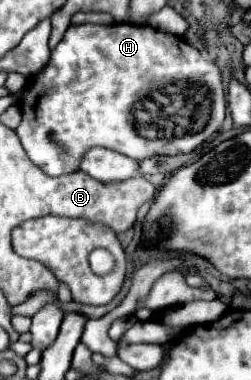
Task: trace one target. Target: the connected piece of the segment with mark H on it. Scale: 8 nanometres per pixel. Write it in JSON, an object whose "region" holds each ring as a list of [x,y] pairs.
{"region":[[[82,23],[82,25],[70,25],[64,33],[60,45],[52,51],[52,57],[42,69],[42,73],[32,77],[30,87],[26,89],[26,97],[22,97],[22,123],[18,125],[16,133],[20,137],[20,143],[26,151],[26,155],[48,175],[58,177],[64,173],[74,173],[78,169],[80,157],[90,147],[106,147],[112,151],[118,151],[122,155],[128,155],[132,159],[144,159],[156,153],[162,155],[178,155],[178,153],[190,153],[204,141],[208,141],[222,125],[224,113],[226,113],[226,101],[224,101],[224,87],[222,87],[222,73],[220,67],[214,61],[208,61],[194,45],[190,45],[186,39],[180,39],[170,33],[162,33],[150,25],[126,25],[126,23],[114,23],[114,25],[96,25],[96,23]]]}

